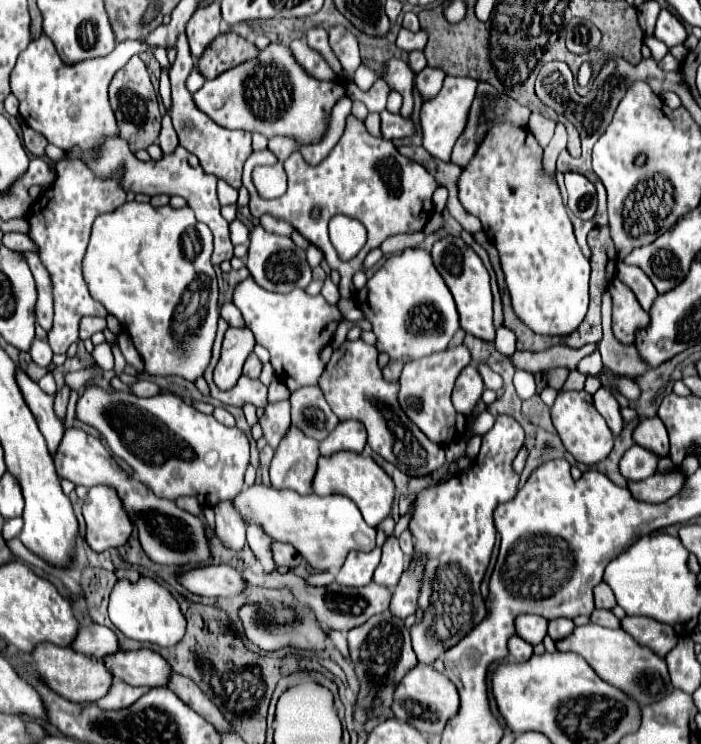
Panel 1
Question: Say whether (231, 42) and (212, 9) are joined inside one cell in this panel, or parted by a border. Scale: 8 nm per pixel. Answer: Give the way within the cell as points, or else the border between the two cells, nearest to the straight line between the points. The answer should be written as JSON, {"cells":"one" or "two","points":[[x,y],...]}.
{"cells":"two","points":[[196,63],[203,55],[203,52],[209,47],[209,44],[216,40],[222,31]]}

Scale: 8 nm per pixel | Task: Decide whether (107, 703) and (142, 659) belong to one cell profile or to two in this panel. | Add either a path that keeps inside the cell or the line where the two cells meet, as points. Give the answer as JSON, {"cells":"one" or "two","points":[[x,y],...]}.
{"cells":"two","points":[[114,679],[122,680],[123,682],[130,684],[131,686],[146,686],[150,689]]}

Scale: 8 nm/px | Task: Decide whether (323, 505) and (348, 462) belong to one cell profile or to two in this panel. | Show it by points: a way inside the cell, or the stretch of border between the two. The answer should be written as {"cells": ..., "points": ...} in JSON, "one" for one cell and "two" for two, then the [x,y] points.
{"cells":"two","points":[[314,493],[319,496],[338,494],[350,498],[361,511],[364,521],[370,527],[376,528]]}

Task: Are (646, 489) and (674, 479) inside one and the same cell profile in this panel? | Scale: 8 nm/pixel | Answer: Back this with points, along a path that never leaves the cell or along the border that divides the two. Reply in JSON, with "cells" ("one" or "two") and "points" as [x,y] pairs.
{"cells":"one","points":[[660,493]]}

